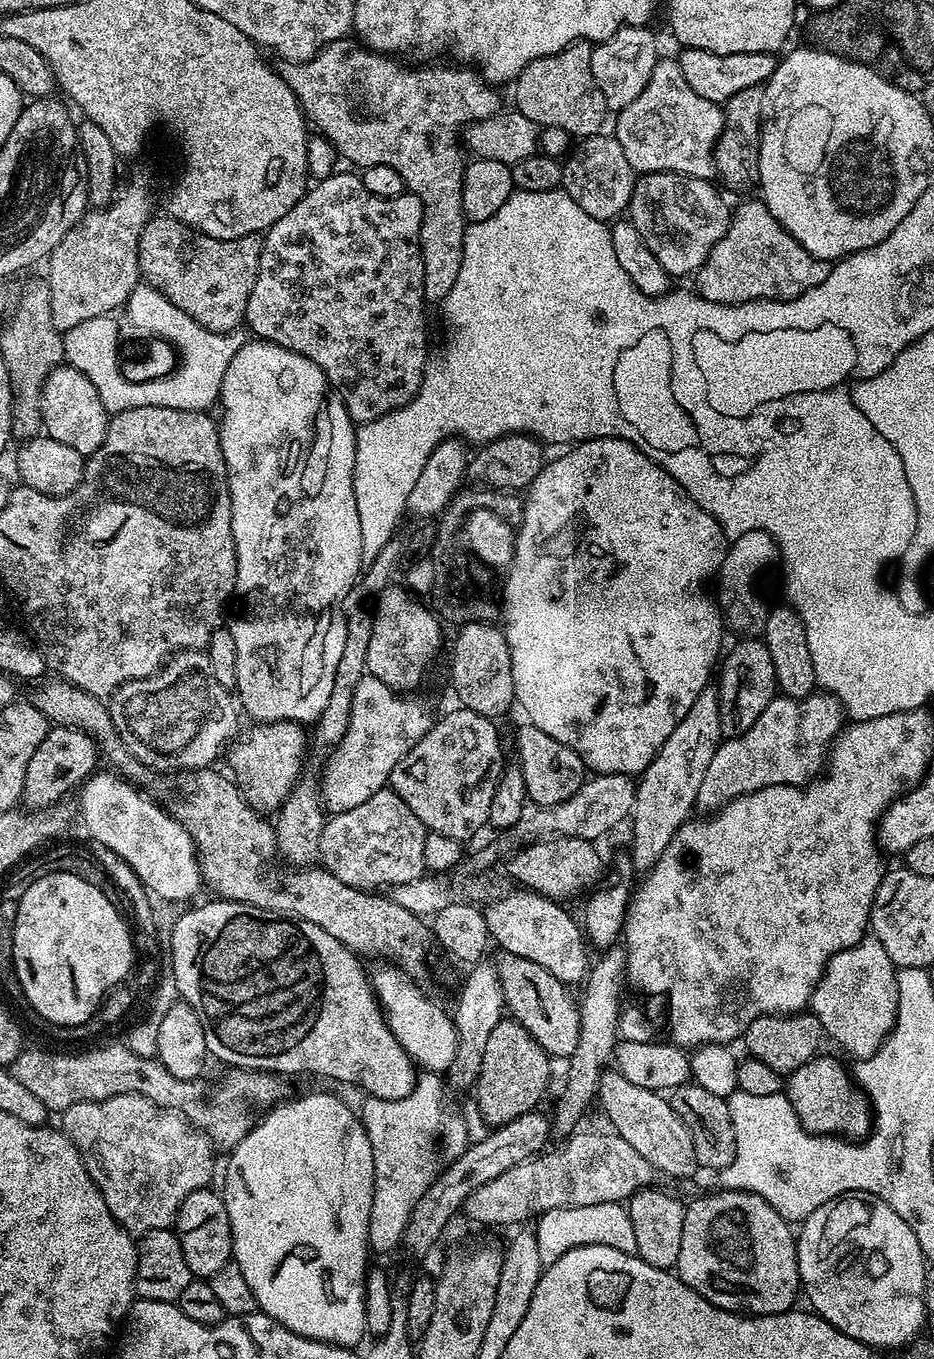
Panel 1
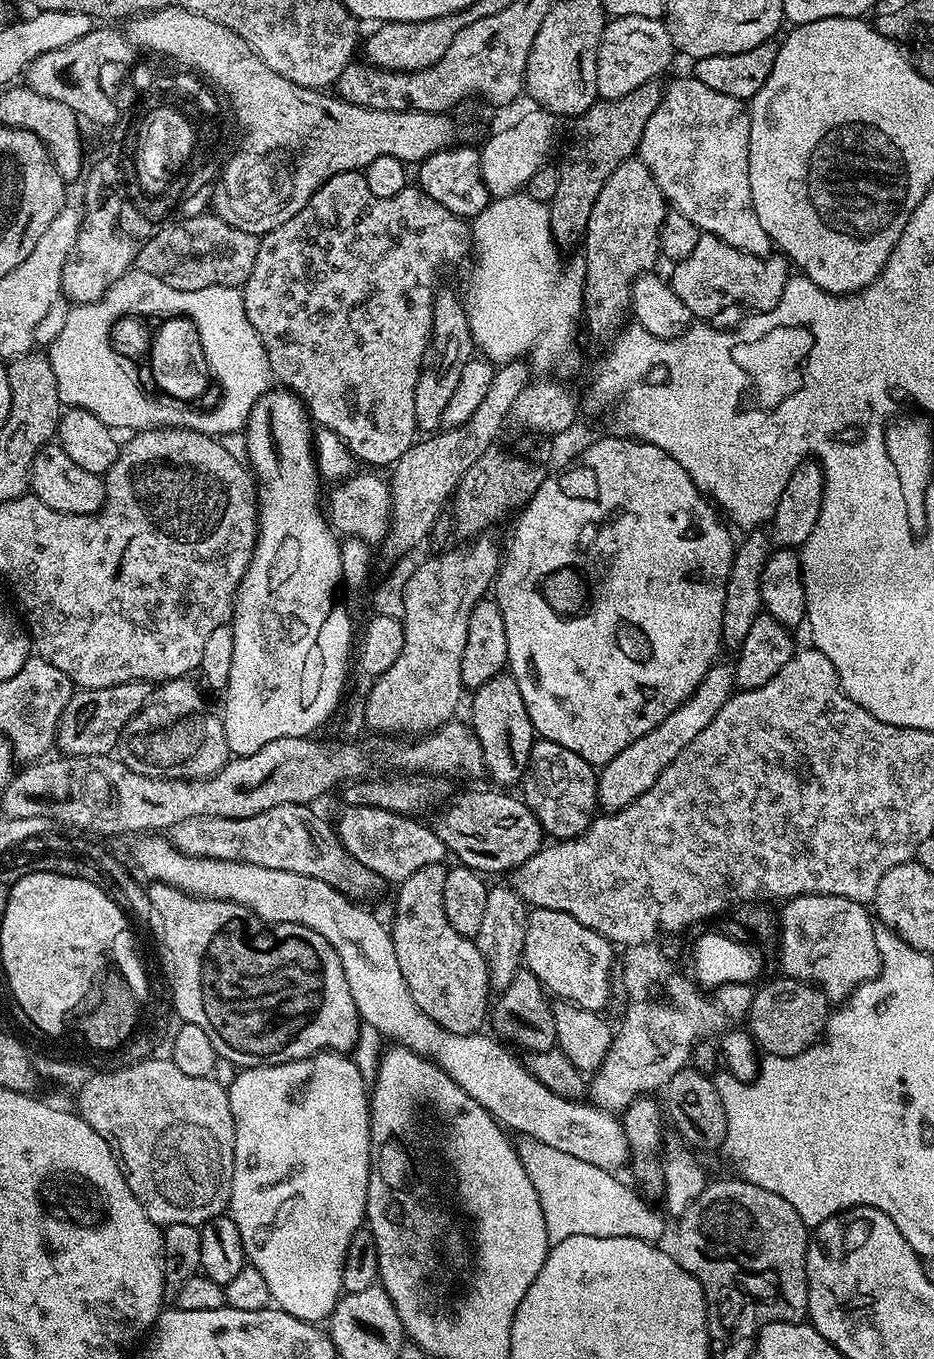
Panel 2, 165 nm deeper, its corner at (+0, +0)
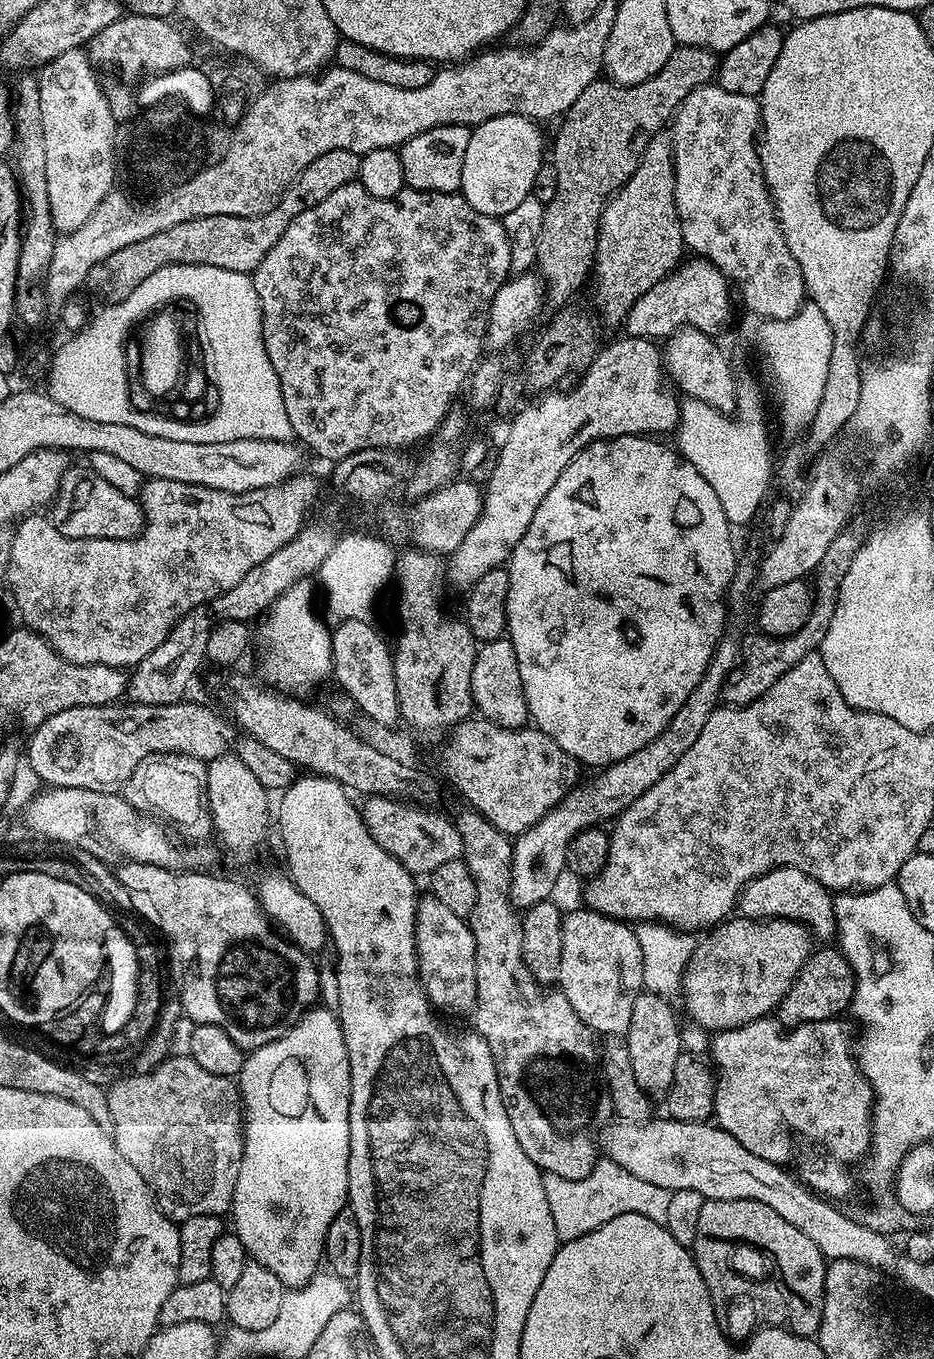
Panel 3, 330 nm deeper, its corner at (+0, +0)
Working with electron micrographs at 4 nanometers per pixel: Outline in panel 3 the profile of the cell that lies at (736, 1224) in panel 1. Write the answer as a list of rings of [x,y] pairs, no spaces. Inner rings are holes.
[[[705,1200],[698,1218],[698,1234],[690,1251],[696,1257],[696,1265],[716,1311],[716,1321],[725,1336],[740,1342],[763,1327],[787,1328],[809,1338],[819,1333],[824,1309],[826,1257],[802,1230],[790,1226],[778,1210],[770,1210],[770,1206],[753,1200]]]

